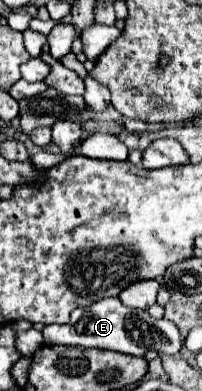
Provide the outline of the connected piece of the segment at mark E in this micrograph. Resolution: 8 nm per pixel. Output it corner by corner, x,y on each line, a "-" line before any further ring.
105,298
97,300
91,306
75,308
71,312
69,324
51,324
43,330
45,344
51,346
83,346
83,348
101,348
101,350
115,350
133,356
145,356
149,350
159,354
179,354
183,342
179,328
165,318
153,318
147,310
129,308
121,304
119,298

